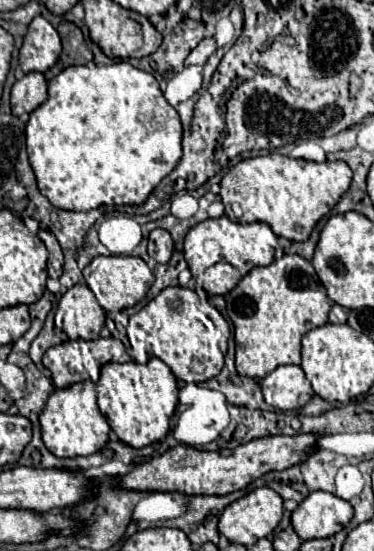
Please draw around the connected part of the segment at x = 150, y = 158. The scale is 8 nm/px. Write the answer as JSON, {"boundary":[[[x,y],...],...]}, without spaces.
{"boundary":[[[92,62],[83,66],[71,66],[63,69],[57,77],[53,77],[49,81],[49,99],[39,105],[26,124],[26,150],[29,155],[29,163],[31,169],[37,177],[37,187],[49,201],[53,207],[57,209],[65,209],[65,211],[89,211],[89,209],[97,209],[101,205],[141,205],[147,201],[149,193],[155,189],[155,185],[169,175],[175,165],[181,159],[181,119],[179,113],[167,103],[167,99],[163,97],[157,79],[151,73],[145,73],[141,69],[135,69],[129,63],[113,63],[110,65],[101,65]]]}

